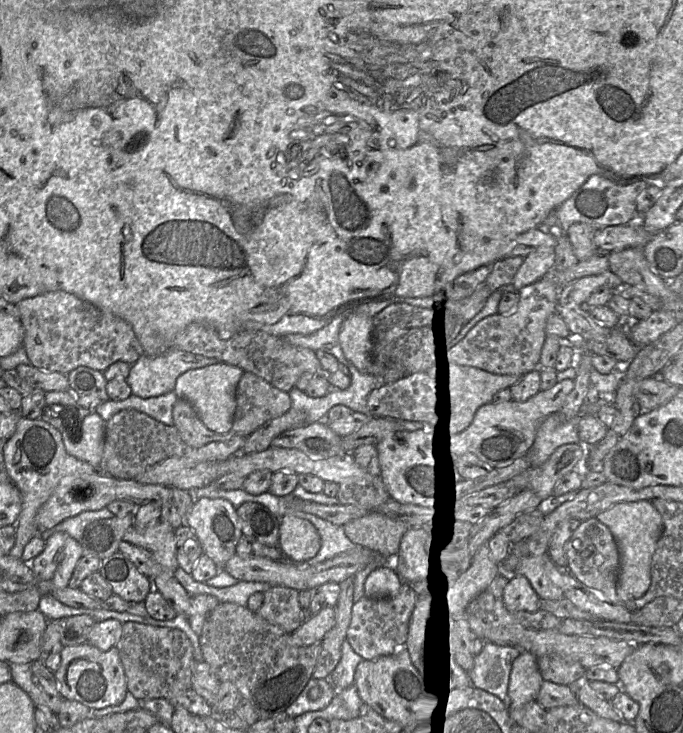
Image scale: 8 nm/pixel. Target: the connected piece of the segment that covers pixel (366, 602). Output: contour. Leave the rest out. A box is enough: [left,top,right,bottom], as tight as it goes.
[345,583,417,660]

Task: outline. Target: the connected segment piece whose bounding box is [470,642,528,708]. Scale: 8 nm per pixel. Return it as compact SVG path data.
M486 642L482 652L476 656L474 668L470 672L474 688L481 689L497 696L507 704L509 708L509 683L513 663L524 652L528 651L514 646L498 645L493 642Z

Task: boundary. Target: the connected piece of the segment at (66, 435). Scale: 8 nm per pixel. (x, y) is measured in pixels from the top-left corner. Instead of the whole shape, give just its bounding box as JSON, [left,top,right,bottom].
[61,412,106,467]

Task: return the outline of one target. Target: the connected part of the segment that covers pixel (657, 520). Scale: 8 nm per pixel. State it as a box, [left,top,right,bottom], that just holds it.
[595,501,663,602]

